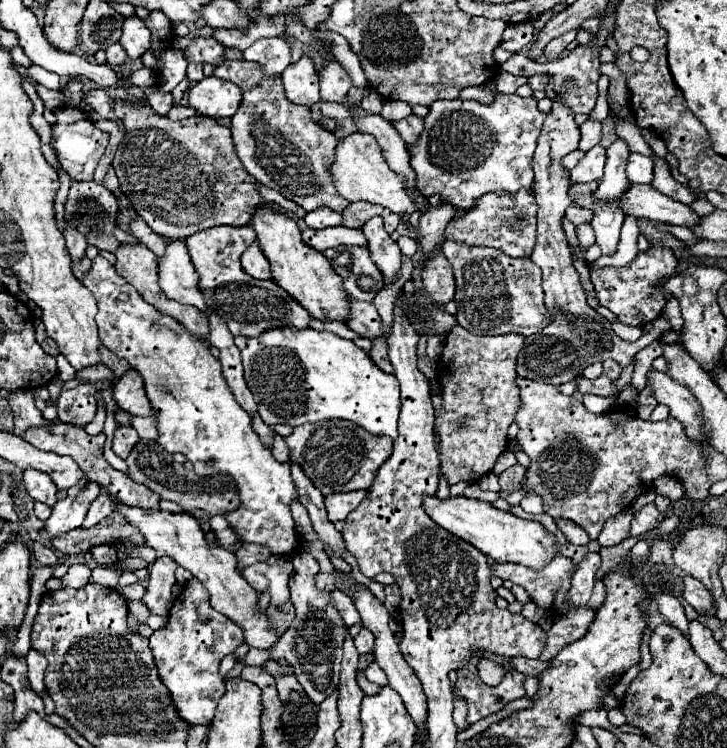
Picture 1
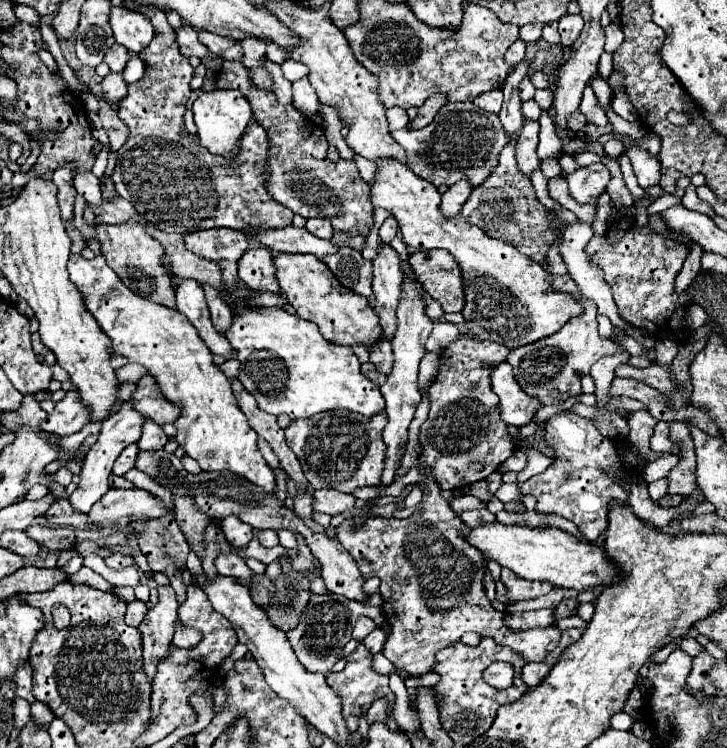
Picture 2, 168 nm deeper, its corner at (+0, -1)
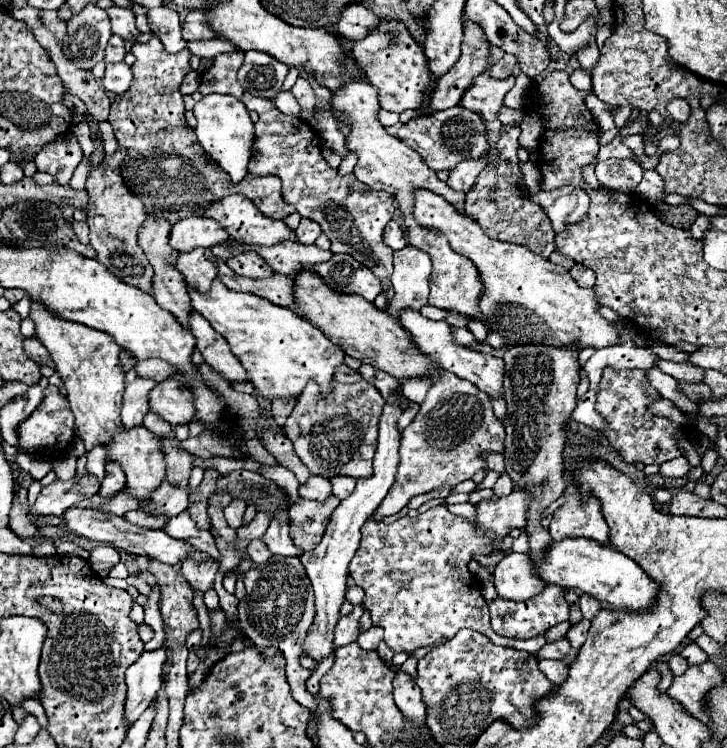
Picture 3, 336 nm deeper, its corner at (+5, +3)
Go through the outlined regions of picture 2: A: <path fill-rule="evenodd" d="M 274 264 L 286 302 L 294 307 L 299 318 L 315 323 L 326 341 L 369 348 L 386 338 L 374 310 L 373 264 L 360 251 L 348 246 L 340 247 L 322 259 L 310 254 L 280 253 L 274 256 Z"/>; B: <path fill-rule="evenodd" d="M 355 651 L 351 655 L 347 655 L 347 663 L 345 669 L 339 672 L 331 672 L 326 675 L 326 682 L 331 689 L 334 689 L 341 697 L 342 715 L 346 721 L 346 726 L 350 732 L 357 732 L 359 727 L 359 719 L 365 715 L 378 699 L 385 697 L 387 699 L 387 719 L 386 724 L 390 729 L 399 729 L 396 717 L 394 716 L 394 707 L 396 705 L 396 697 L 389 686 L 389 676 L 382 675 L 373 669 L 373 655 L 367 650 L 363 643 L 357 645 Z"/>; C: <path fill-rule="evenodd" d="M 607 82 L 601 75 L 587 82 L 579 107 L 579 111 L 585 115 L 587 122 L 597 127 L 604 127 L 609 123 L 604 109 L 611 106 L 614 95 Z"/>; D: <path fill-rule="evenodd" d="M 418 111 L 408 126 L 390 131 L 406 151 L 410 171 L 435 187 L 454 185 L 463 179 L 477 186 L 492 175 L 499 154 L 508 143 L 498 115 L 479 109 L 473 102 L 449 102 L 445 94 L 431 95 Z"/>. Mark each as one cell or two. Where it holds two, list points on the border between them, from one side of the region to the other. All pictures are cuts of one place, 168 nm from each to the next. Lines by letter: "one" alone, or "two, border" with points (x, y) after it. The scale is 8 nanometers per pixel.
A: two, border (322, 259), (322, 262), (339, 282), (354, 292), (361, 294), (373, 306)
B: one
C: two, border (590, 81), (590, 88), (596, 101), (604, 108)
D: two, border (448, 102), (436, 113), (430, 123), (420, 128), (408, 126)

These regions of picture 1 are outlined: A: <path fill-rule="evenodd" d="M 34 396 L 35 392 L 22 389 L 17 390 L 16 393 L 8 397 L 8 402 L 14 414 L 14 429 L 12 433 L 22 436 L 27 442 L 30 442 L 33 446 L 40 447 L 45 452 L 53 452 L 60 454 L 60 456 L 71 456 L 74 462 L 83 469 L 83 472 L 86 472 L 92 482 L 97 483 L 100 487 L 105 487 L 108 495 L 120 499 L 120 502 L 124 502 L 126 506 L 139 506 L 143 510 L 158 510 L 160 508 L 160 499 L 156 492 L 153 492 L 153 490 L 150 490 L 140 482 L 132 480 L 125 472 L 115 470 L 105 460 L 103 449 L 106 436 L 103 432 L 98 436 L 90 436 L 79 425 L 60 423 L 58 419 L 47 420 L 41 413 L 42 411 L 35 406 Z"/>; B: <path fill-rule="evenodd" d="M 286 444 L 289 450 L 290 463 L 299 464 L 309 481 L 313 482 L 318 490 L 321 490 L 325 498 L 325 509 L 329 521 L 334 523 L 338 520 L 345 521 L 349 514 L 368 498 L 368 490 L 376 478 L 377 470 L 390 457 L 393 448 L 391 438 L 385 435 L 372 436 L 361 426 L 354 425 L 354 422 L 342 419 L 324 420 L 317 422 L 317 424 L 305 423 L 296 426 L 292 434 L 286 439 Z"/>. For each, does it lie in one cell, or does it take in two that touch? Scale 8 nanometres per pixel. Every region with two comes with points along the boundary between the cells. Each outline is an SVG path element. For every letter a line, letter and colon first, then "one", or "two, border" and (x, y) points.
A: two, border (59, 423), (45, 430), (42, 427), (30, 428), (21, 435)
B: two, border (367, 490), (354, 489), (324, 495)

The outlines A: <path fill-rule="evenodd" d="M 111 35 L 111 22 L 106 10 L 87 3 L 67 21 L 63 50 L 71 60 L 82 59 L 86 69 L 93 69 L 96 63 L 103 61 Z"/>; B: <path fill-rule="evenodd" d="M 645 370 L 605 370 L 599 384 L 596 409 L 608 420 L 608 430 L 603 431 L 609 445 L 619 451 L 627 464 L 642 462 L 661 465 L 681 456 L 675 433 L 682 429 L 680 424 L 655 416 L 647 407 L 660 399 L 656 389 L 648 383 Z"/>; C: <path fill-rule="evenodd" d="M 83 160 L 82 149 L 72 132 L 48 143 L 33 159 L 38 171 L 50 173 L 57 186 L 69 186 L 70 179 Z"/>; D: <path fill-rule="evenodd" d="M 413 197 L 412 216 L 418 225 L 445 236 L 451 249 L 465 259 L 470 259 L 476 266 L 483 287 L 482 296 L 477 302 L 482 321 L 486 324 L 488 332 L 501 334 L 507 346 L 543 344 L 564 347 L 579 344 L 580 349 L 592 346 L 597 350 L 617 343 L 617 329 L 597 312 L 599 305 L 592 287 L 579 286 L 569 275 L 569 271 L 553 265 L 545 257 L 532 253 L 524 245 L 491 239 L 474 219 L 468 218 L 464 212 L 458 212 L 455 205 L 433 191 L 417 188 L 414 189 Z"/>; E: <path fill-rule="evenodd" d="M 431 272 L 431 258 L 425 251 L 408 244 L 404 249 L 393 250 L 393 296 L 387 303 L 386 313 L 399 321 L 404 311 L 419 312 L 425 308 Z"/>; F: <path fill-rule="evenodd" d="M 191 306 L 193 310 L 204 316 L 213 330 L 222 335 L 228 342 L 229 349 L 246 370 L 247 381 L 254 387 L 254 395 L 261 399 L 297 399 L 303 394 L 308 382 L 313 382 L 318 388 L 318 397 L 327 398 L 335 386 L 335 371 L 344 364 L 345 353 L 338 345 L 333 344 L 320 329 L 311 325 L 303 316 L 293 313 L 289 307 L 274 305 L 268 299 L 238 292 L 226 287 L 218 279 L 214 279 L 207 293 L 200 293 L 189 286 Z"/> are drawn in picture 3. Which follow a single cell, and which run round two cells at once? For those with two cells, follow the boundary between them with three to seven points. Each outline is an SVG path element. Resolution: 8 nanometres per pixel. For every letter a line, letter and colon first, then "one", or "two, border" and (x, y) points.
A: one
B: one
C: one
D: one
E: one
F: one

